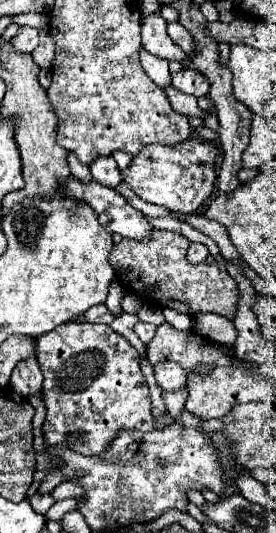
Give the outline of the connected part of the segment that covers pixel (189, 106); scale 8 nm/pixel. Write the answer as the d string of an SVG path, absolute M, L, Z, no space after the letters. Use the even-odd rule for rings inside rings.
M167 87L165 93L169 95L169 101L173 103L173 109L179 111L179 113L185 113L185 115L189 115L189 117L199 117L199 119L205 119L207 115L211 115L211 113L205 113L205 111L197 105L195 97L185 95L185 93L177 91L175 87Z

